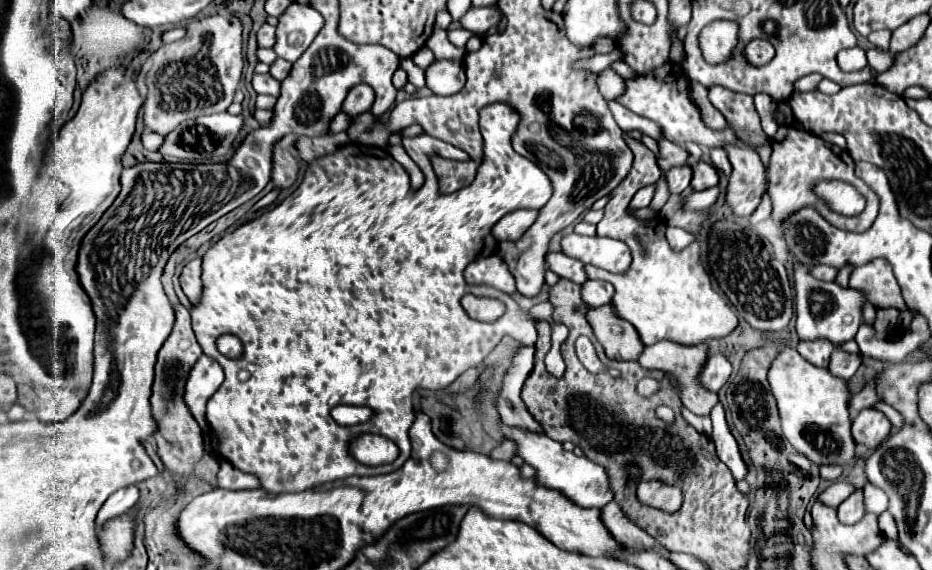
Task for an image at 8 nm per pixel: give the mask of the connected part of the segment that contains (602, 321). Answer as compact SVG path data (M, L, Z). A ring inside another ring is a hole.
M609 304L599 306L599 308L589 308L587 318L589 318L589 324L593 326L595 338L601 342L605 354L611 360L637 360L639 358L639 354L643 352L641 340L637 346L639 334L629 322L617 318Z

